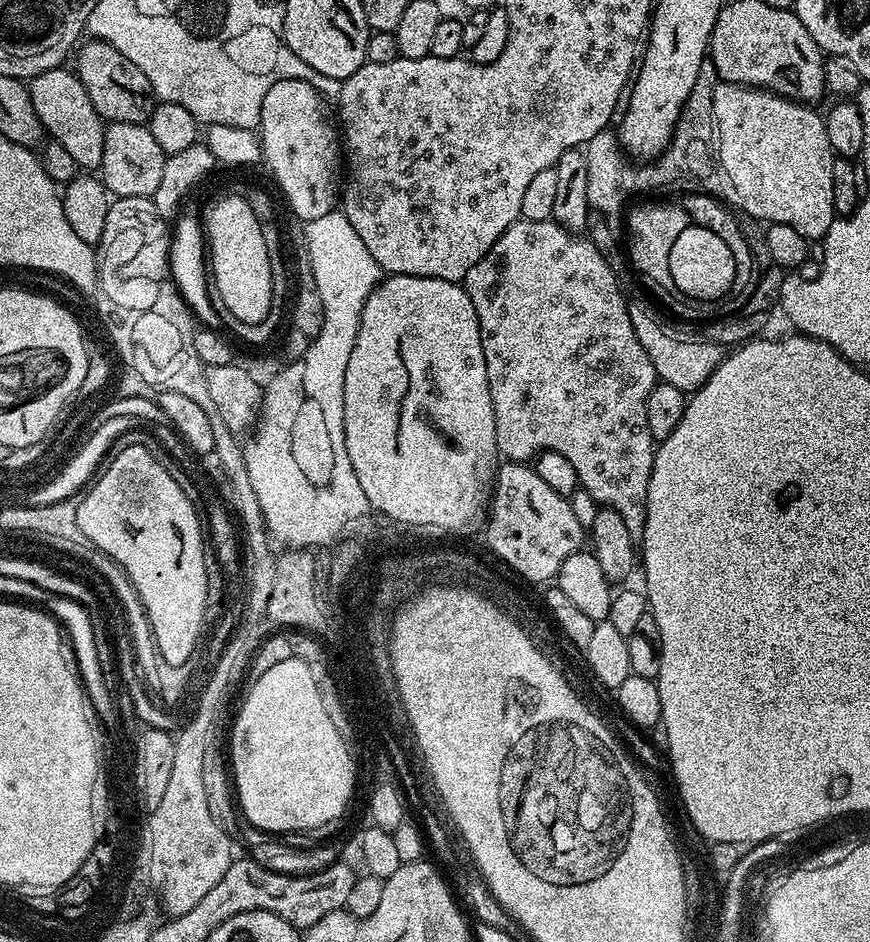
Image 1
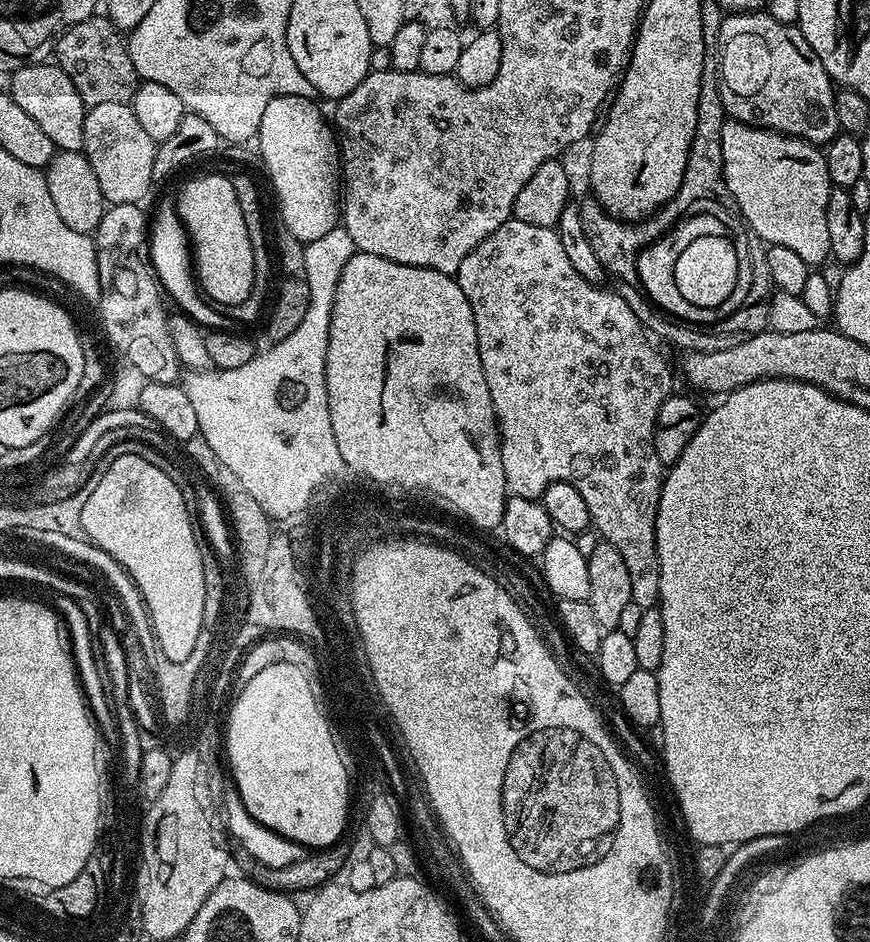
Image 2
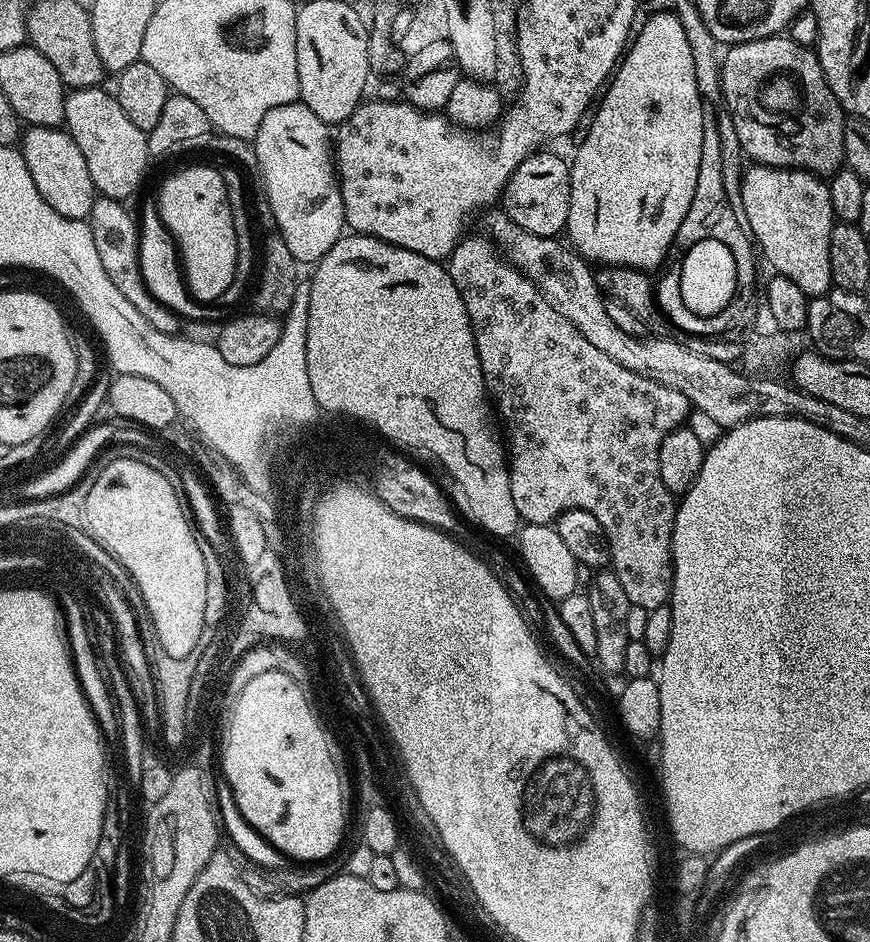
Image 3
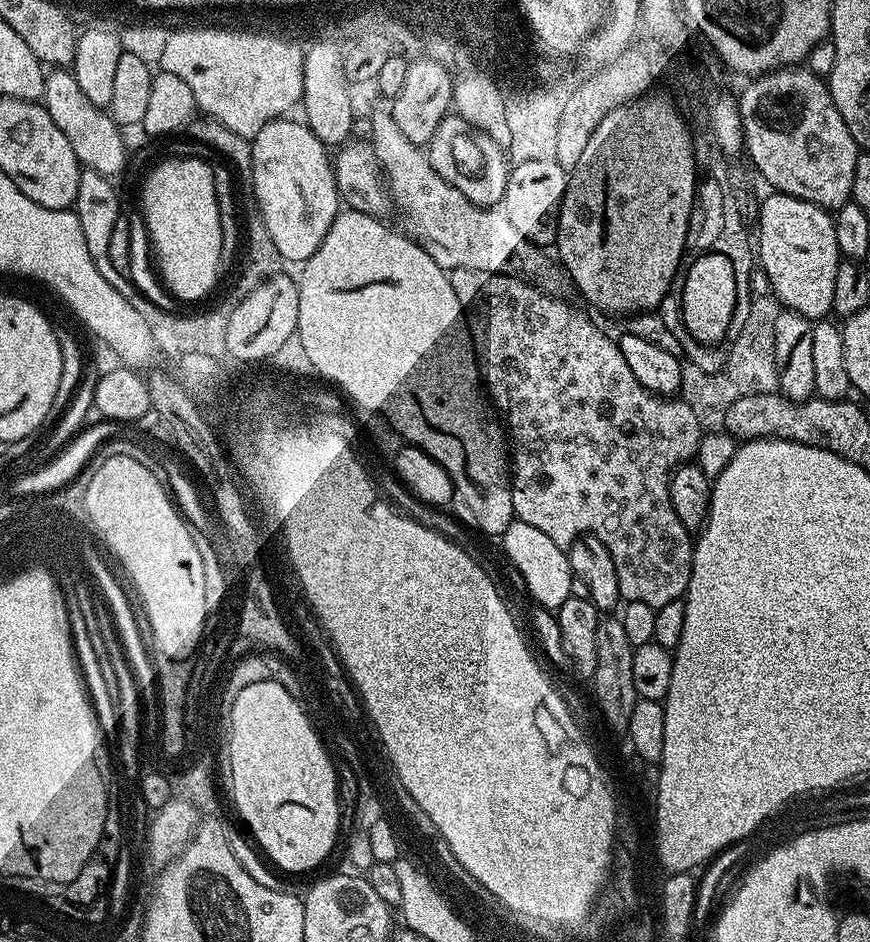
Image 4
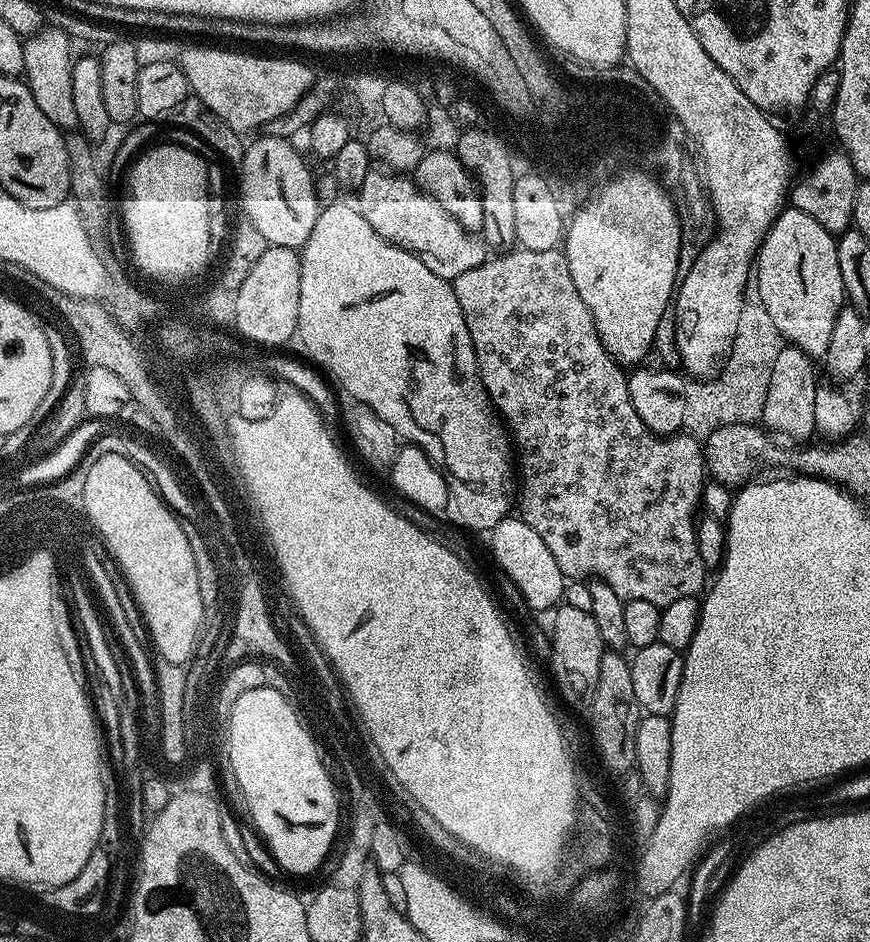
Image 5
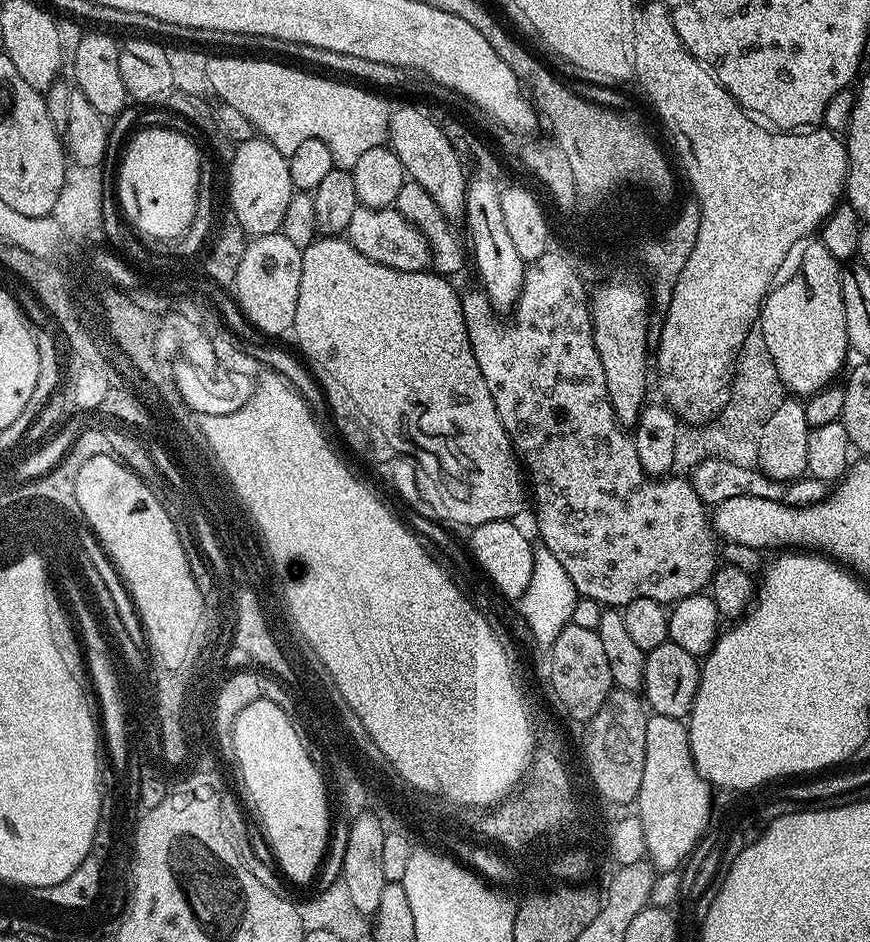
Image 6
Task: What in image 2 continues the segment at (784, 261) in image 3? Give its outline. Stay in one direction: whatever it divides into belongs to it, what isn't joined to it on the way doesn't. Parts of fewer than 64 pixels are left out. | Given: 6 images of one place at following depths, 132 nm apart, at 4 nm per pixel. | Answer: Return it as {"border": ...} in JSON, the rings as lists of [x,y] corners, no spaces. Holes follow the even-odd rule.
{"border":[[[725,119],[722,126],[722,162],[724,181],[730,190],[735,207],[740,207],[744,220],[765,240],[765,245],[788,246],[809,266],[820,266],[830,256],[830,229],[826,226],[826,202],[833,190],[828,177],[824,153],[817,145],[799,140],[797,136],[784,136],[769,132],[755,124]]]}

